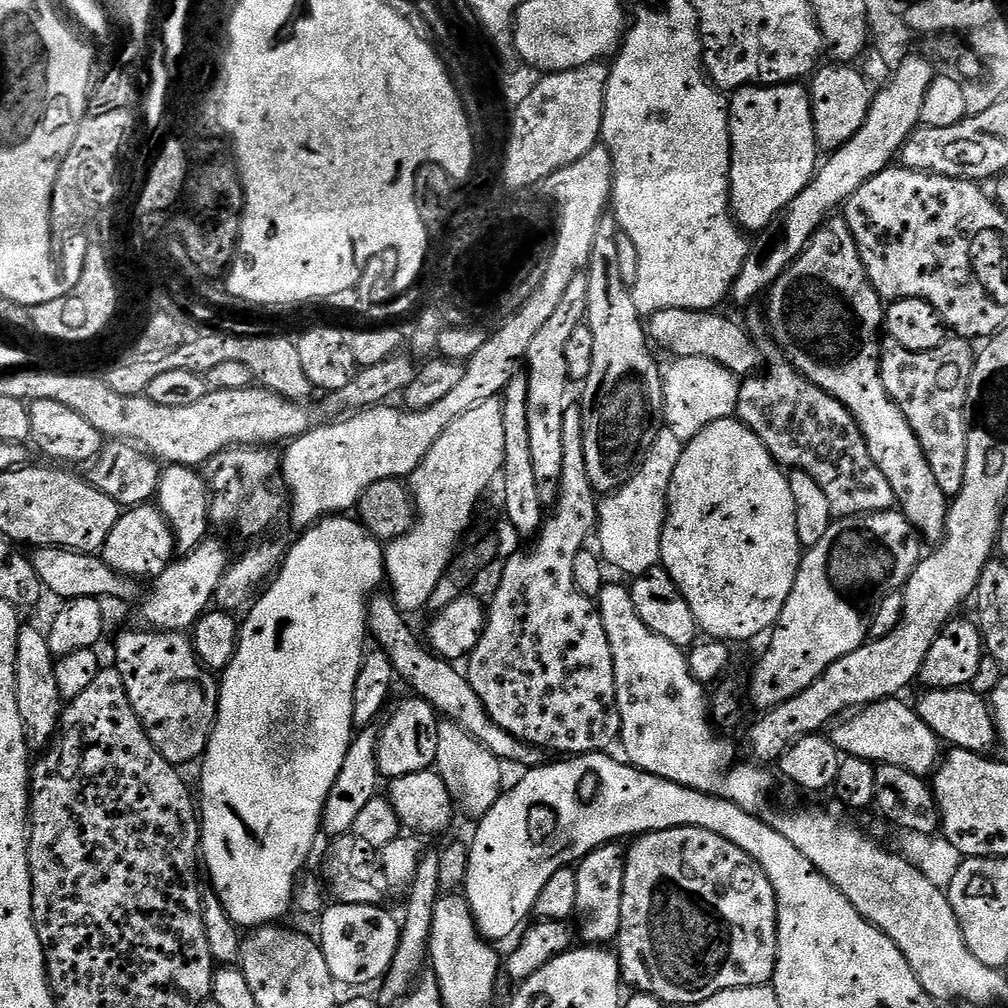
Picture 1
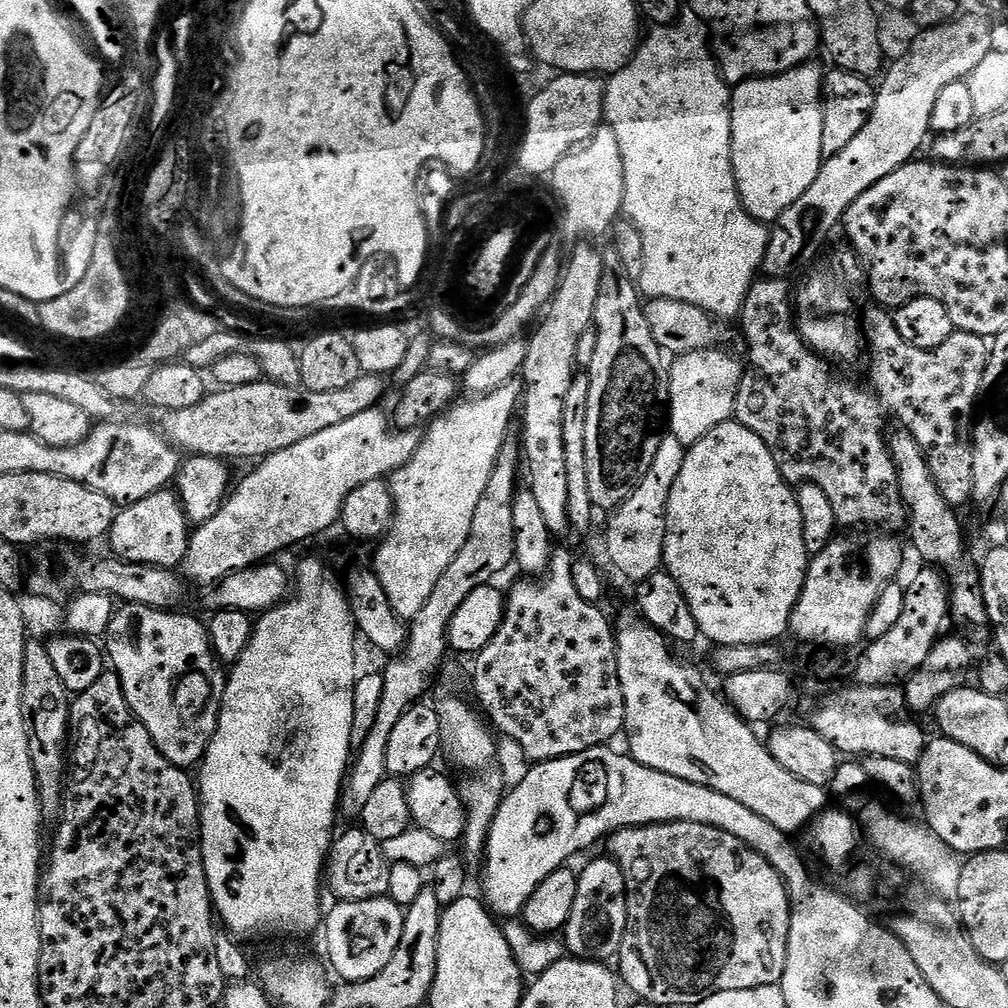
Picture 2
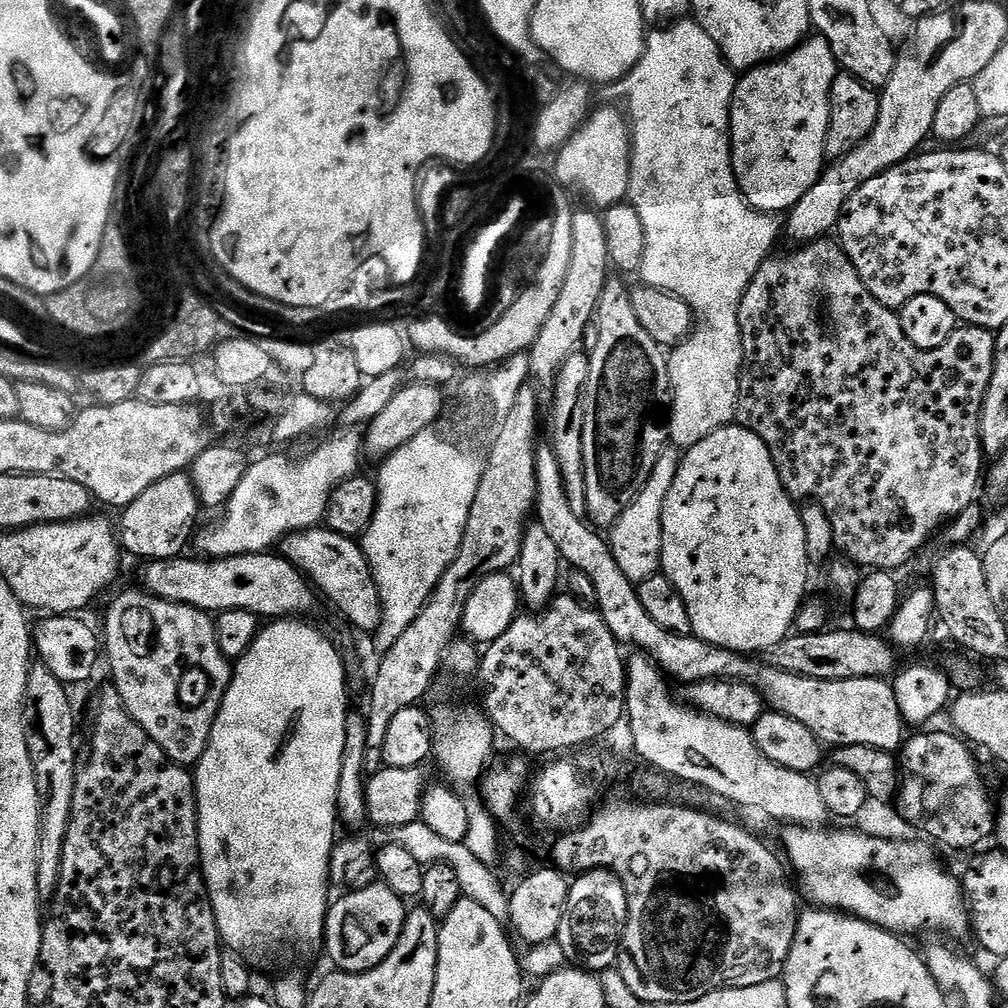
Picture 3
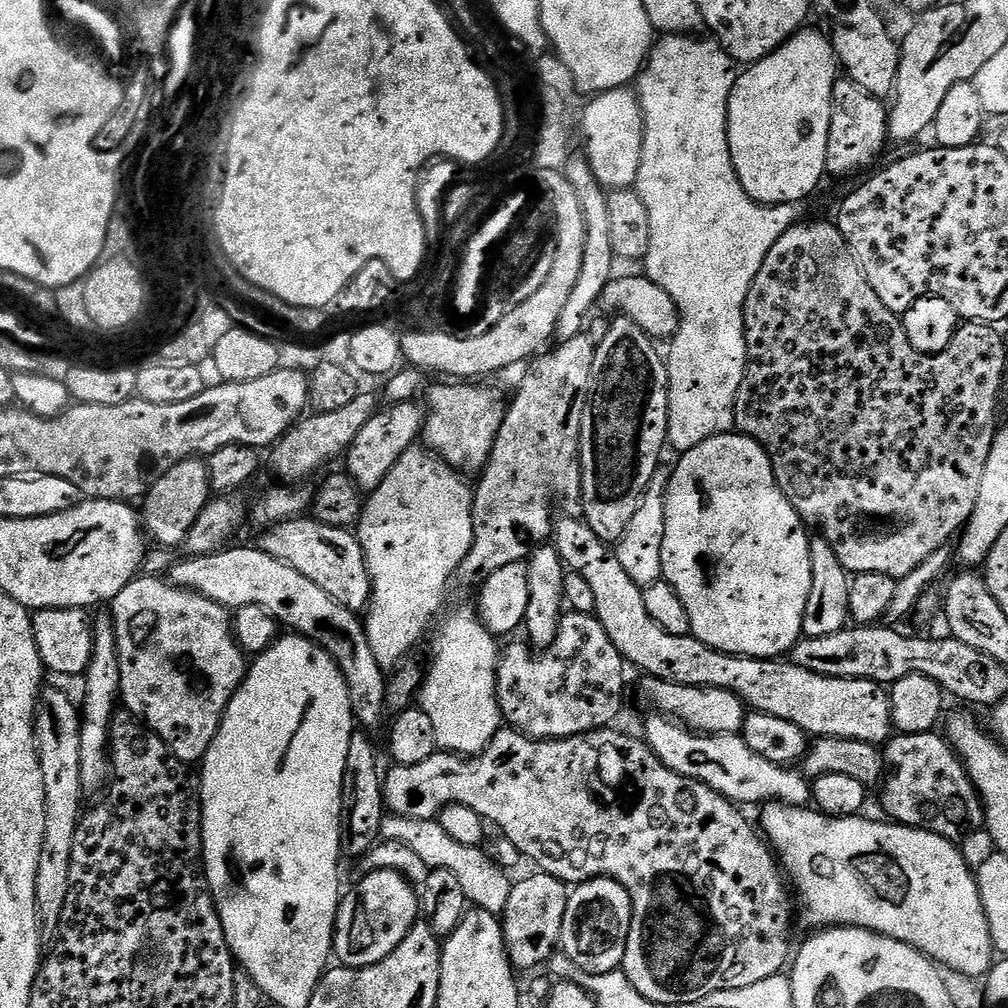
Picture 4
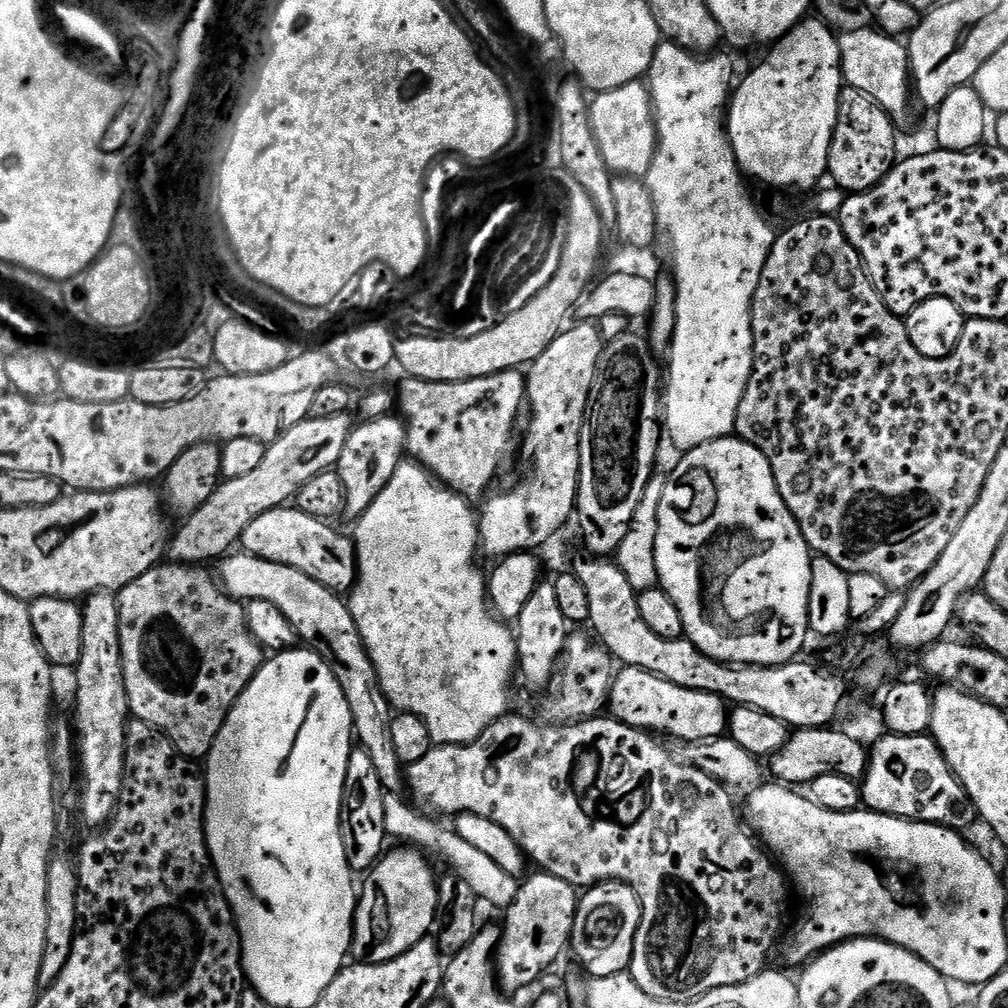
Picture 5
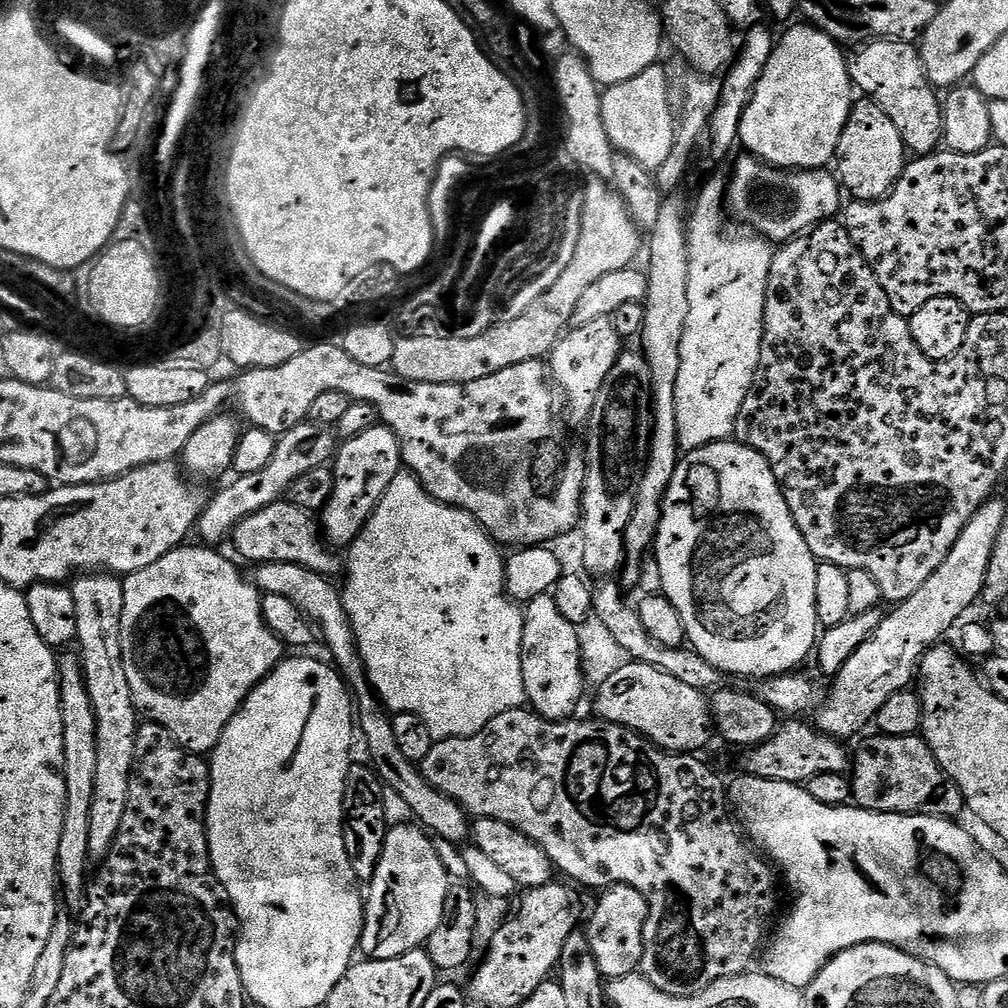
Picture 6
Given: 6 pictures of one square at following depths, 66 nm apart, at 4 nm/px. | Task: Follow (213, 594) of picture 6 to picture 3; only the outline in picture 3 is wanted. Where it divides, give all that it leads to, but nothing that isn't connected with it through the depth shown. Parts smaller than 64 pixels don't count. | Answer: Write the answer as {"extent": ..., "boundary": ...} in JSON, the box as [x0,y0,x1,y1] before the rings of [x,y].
{"extent":[102,590,234,766],"boundary":[[[143,590],[124,592],[108,608],[108,617],[104,620],[104,632],[102,628],[102,648],[106,653],[106,664],[108,660],[109,666],[112,667],[112,676],[116,679],[113,680],[114,686],[118,690],[126,710],[135,718],[138,726],[142,726],[142,730],[146,730],[146,734],[150,734],[150,738],[154,738],[154,742],[158,742],[158,746],[162,746],[165,757],[171,763],[181,766],[195,765],[202,758],[204,751],[208,749],[208,739],[212,733],[212,724],[215,722],[217,714],[220,713],[220,704],[224,700],[226,690],[230,686],[234,671],[233,661],[224,656],[218,644],[215,619],[200,608],[195,608],[189,604],[163,600],[153,596],[150,592]]]}

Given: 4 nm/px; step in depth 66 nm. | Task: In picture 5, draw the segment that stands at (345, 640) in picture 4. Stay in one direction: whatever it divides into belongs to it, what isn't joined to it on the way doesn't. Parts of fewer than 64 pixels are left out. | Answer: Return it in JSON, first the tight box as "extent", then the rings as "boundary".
{"extent":[218,555,406,793],"boundary":[[[225,555],[218,564],[218,580],[224,591],[241,602],[274,602],[274,606],[286,614],[297,637],[327,660],[334,670],[334,678],[338,678],[338,686],[342,686],[342,694],[346,694],[346,702],[350,702],[352,731],[359,747],[370,754],[370,762],[374,762],[374,770],[385,793],[399,793],[405,787],[406,772],[398,754],[394,754],[394,742],[390,742],[394,709],[382,690],[374,662],[362,642],[362,634],[358,634],[358,626],[347,603],[337,593],[322,586],[322,582],[314,582],[314,578],[302,574],[302,570],[282,566],[278,562],[266,562],[257,556],[234,555]]]}

